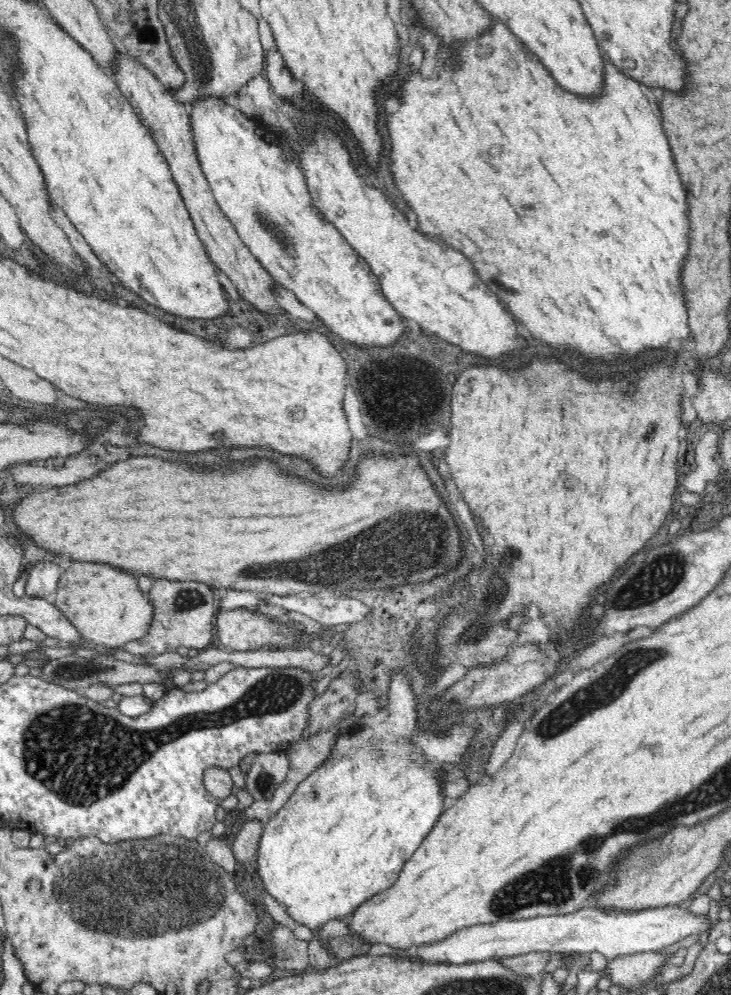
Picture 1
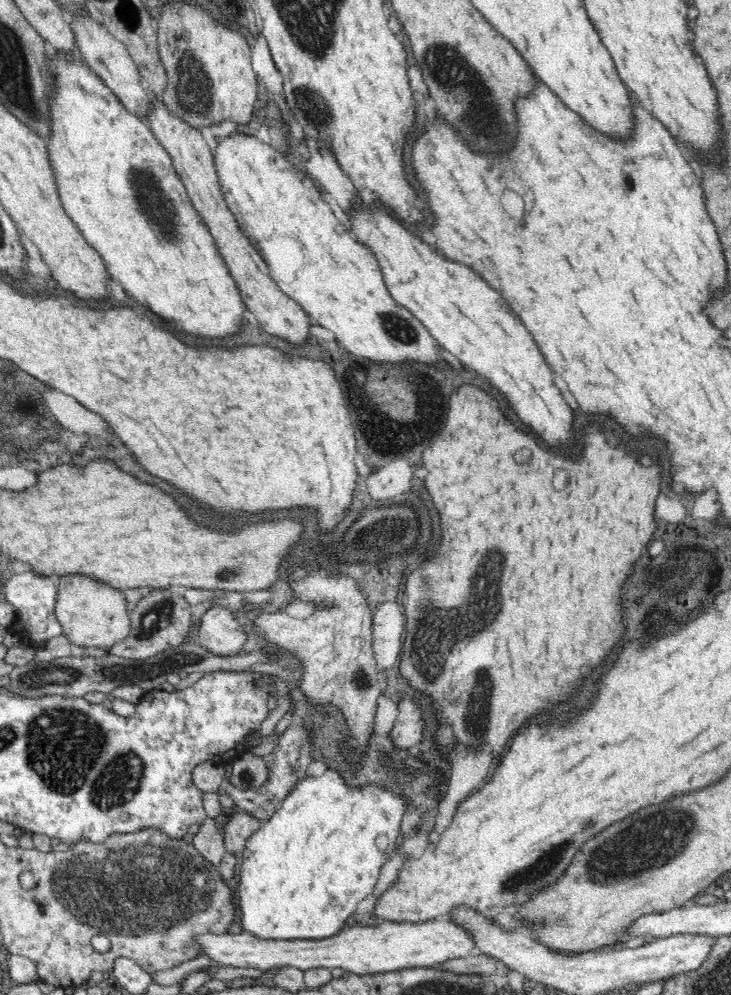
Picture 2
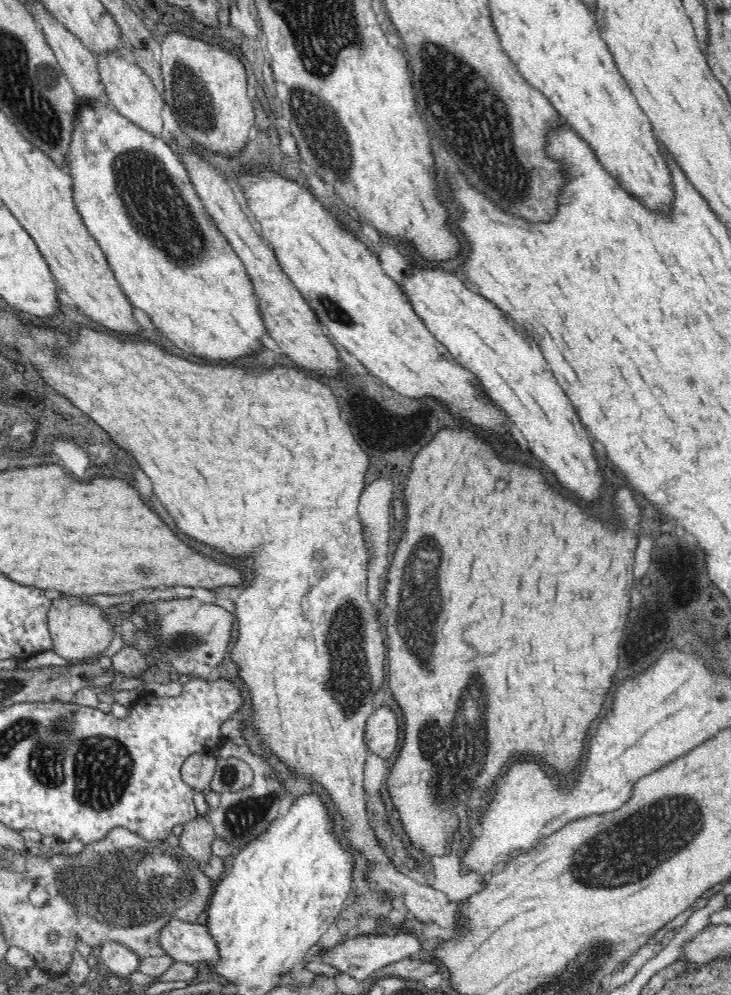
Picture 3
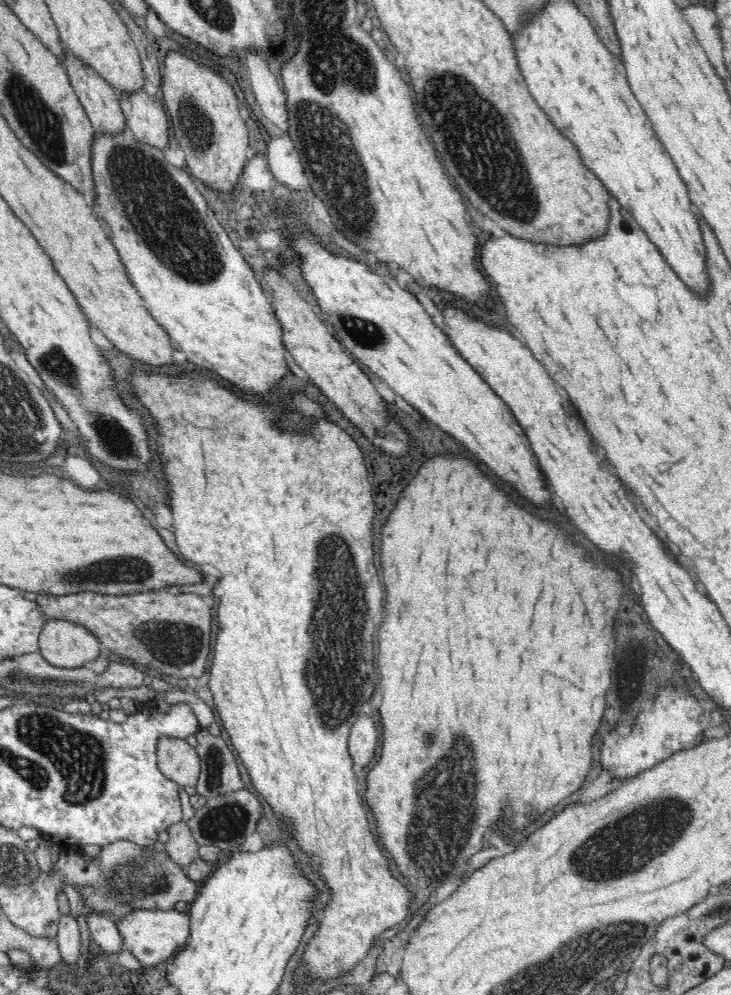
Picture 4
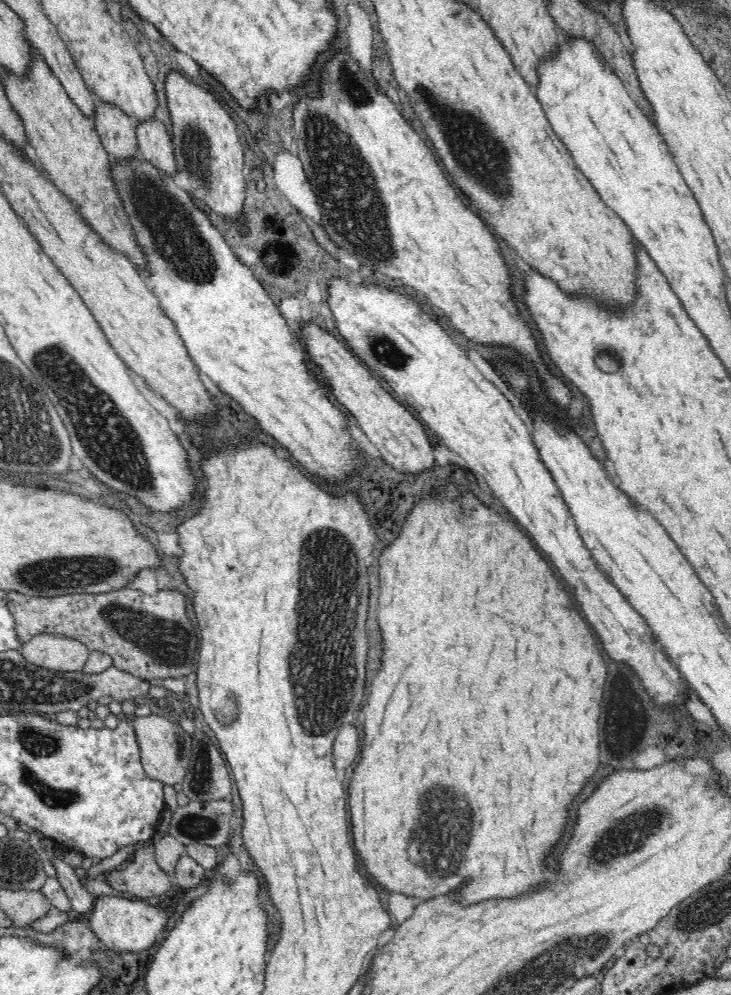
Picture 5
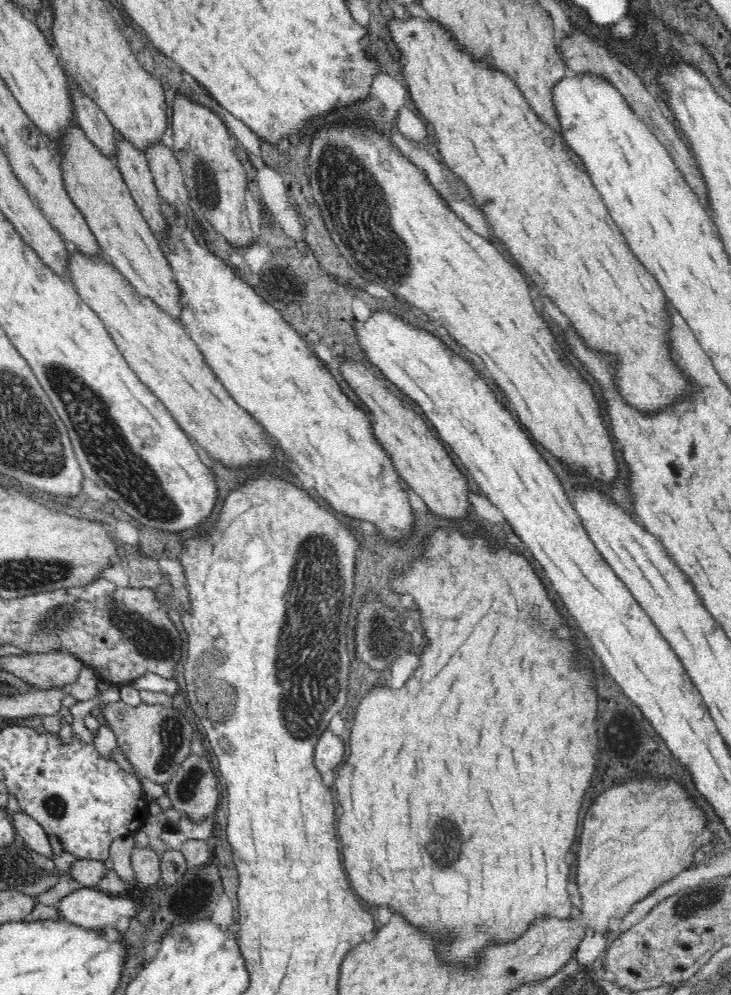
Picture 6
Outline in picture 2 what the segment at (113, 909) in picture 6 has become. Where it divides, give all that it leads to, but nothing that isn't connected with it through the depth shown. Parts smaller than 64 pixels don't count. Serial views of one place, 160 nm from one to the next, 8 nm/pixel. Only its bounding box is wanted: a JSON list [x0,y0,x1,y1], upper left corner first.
[194,916,479,975]

